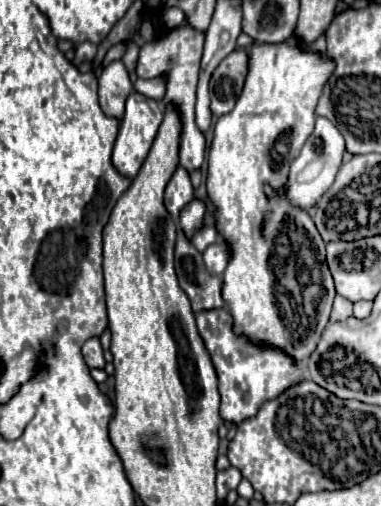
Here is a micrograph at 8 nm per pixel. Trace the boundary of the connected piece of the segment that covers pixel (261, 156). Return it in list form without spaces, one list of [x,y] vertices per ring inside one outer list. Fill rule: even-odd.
[[[291,35],[283,43],[253,43],[249,49],[249,71],[241,97],[229,115],[219,117],[209,151],[207,193],[217,207],[219,233],[233,251],[223,273],[223,299],[233,315],[235,331],[245,333],[255,343],[279,347],[295,361],[313,353],[329,321],[335,287],[325,263],[325,243],[307,211],[291,207],[283,195],[269,201],[265,197],[263,183],[269,181],[277,189],[283,187],[289,163],[315,127],[315,107],[333,69],[335,61],[331,57],[319,51],[309,51],[297,35]]]

